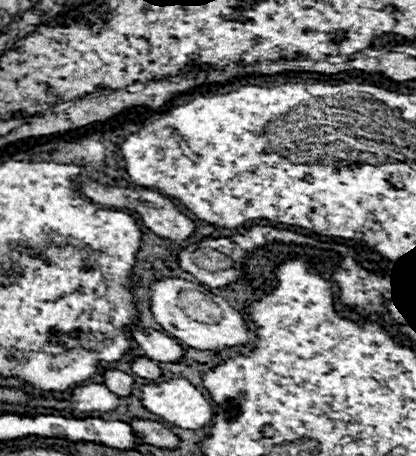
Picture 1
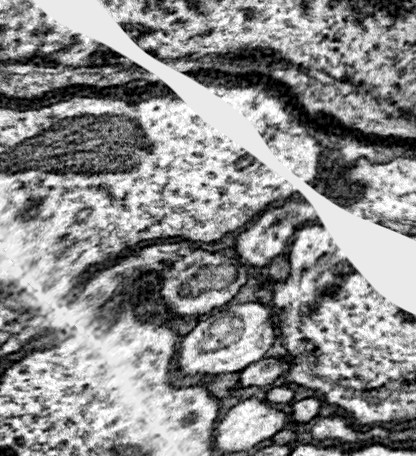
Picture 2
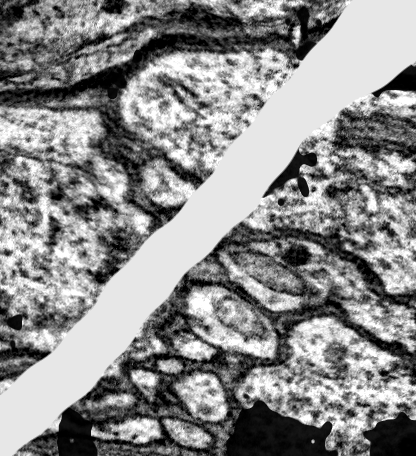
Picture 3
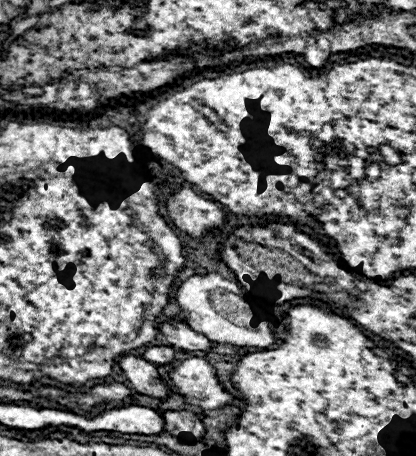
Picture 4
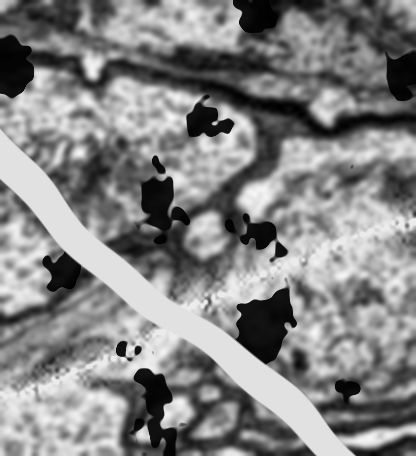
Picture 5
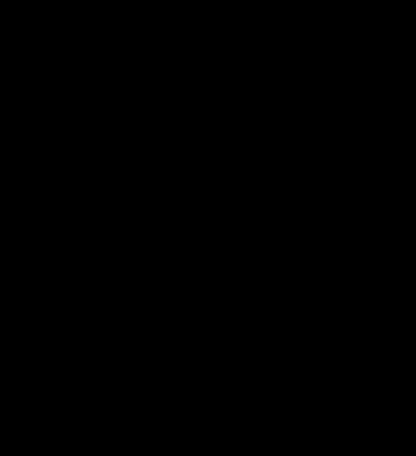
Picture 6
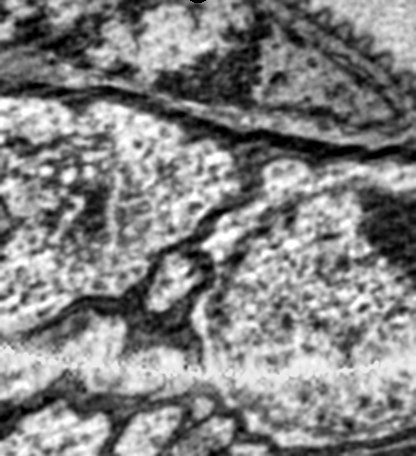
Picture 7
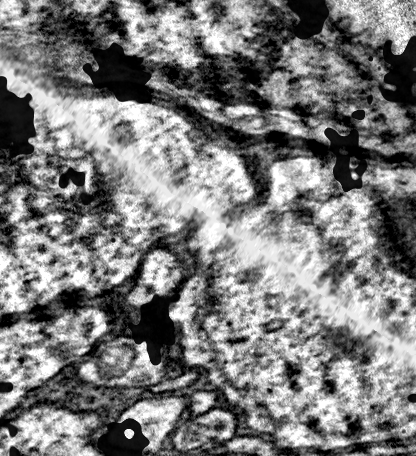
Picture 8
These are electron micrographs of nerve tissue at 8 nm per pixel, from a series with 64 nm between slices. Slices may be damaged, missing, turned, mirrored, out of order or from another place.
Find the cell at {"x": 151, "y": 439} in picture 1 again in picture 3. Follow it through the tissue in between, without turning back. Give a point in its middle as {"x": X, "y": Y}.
{"x": 190, "y": 436}

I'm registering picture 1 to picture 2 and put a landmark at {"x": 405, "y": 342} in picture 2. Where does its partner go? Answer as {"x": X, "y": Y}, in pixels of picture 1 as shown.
{"x": 19, "y": 312}

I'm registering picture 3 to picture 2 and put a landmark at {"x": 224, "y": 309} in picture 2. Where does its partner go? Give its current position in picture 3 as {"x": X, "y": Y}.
{"x": 229, "y": 285}

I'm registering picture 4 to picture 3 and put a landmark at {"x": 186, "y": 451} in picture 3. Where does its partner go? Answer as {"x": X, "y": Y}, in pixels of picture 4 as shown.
{"x": 171, "y": 435}

